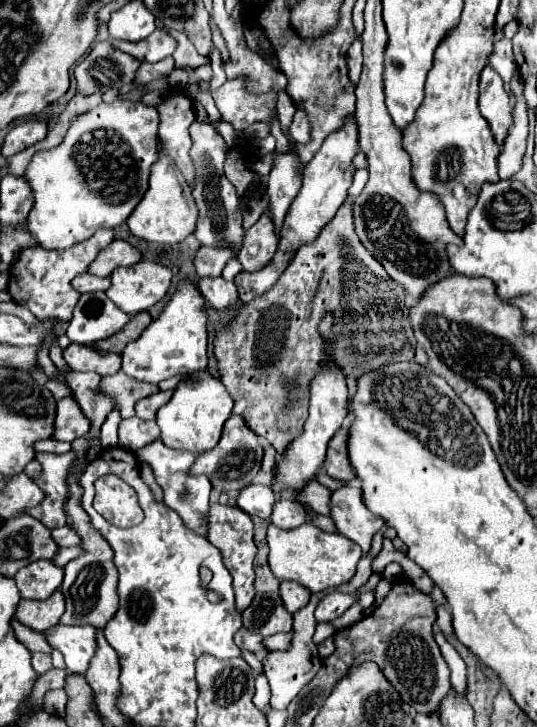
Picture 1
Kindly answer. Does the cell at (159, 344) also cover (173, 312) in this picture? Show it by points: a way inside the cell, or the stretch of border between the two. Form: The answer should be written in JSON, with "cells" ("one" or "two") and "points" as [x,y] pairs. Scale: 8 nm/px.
{"cells":"one","points":[[160,328]]}

